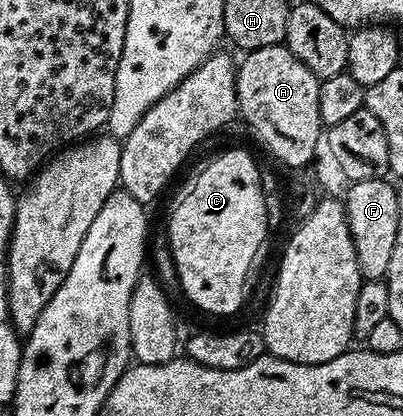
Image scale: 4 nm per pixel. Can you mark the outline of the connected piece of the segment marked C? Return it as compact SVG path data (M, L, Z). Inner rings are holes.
M232 148L229 152L224 152L221 156L216 156L200 172L200 177L192 184L192 189L181 198L176 204L176 209L172 212L172 217L168 220L168 245L167 251L172 257L174 276L180 279L180 288L188 295L188 300L196 308L201 308L204 312L209 312L212 316L232 316L244 304L244 283L248 280L248 271L252 268L252 263L256 260L256 255L260 252L260 247L264 244L264 239L270 235L268 219L266 218L266 202L262 194L262 182L260 181L261 165L256 165L256 160L248 152L243 152L240 148Z

